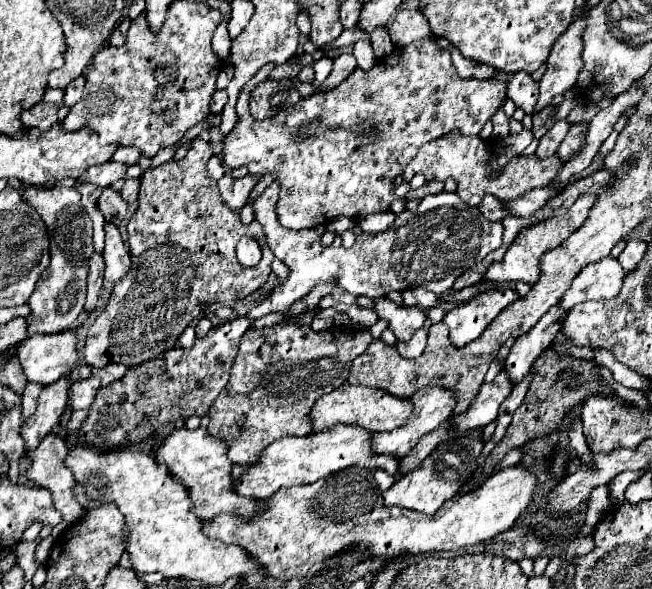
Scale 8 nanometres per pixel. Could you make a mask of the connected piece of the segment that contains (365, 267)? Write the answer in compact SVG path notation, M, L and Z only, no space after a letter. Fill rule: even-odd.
M270 184L254 202L256 220L262 224L266 234L266 244L288 268L288 278L278 284L266 300L246 315L257 319L272 312L286 312L294 302L304 298L316 284L338 278L338 286L354 296L384 298L388 292L406 288L426 288L434 294L442 294L452 288L456 278L478 264L486 254L500 248L502 244L502 222L490 222L482 216L478 208L470 208L452 192L440 192L422 198L416 212L402 212L396 216L394 224L380 234L356 236L352 248L342 248L340 238L332 246L320 244L320 234L316 230L288 230L280 224L274 206L280 194L280 184Z

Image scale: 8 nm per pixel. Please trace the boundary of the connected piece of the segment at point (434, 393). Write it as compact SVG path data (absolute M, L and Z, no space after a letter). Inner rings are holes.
M424 386L420 388L412 398L412 404L414 404L414 412L410 414L408 422L402 426L402 428L396 428L392 432L378 432L378 434L372 434L372 452L374 454L390 454L390 456L396 456L396 458L404 458L412 448L414 444L428 432L432 432L434 428L438 428L454 410L456 406L456 398L454 398L454 392L452 390L446 390L446 388L438 388L438 386Z

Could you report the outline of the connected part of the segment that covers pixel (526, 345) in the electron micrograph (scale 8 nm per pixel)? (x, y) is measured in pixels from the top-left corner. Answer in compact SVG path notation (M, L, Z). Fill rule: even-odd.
M556 304L540 318L540 322L530 332L516 338L516 342L508 354L506 366L504 366L510 372L510 380L514 384L520 382L530 372L530 368L532 368L534 360L540 356L540 352L544 352L552 344L554 336L562 328L562 320L566 320L566 316L568 316L568 310L562 312L562 308L558 308L558 304Z

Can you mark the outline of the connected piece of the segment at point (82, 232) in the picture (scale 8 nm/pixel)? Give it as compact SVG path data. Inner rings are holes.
M10 178L8 184L16 188L34 210L42 216L50 232L50 266L40 276L34 294L30 296L32 316L28 316L28 334L36 332L64 332L70 324L80 316L86 298L86 274L88 274L88 260L94 252L92 246L92 220L88 218L82 202L80 192L76 188L42 188L42 186L28 186L24 188L18 178Z

